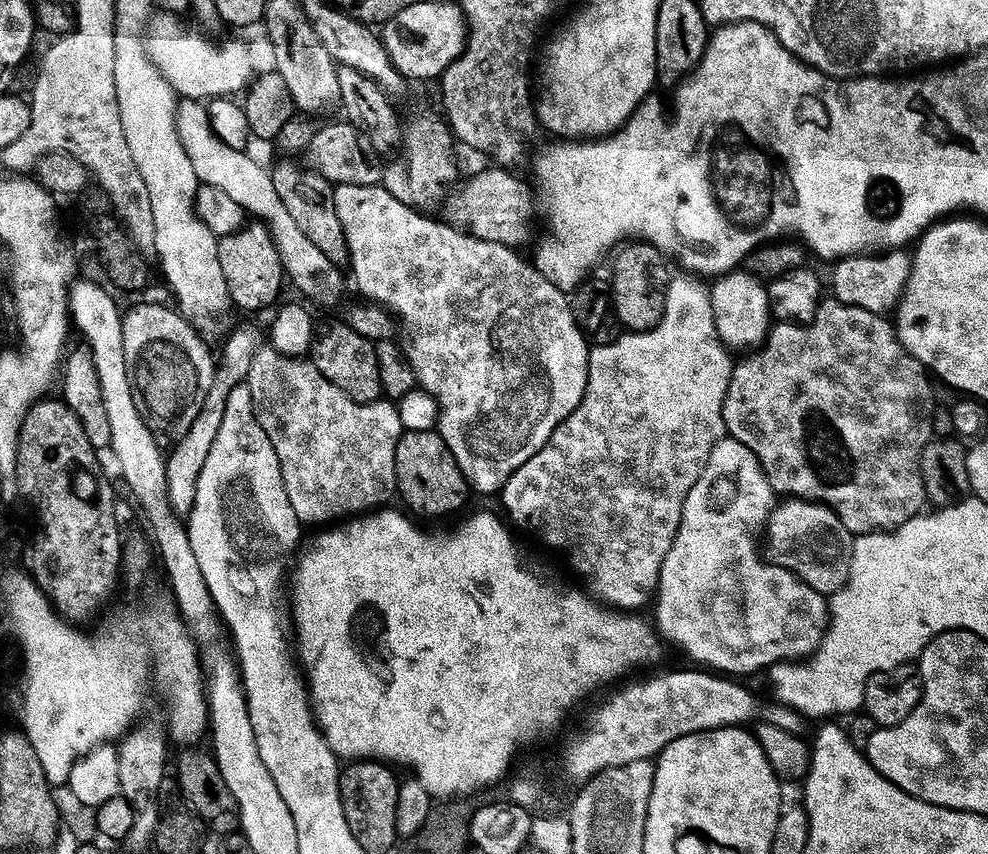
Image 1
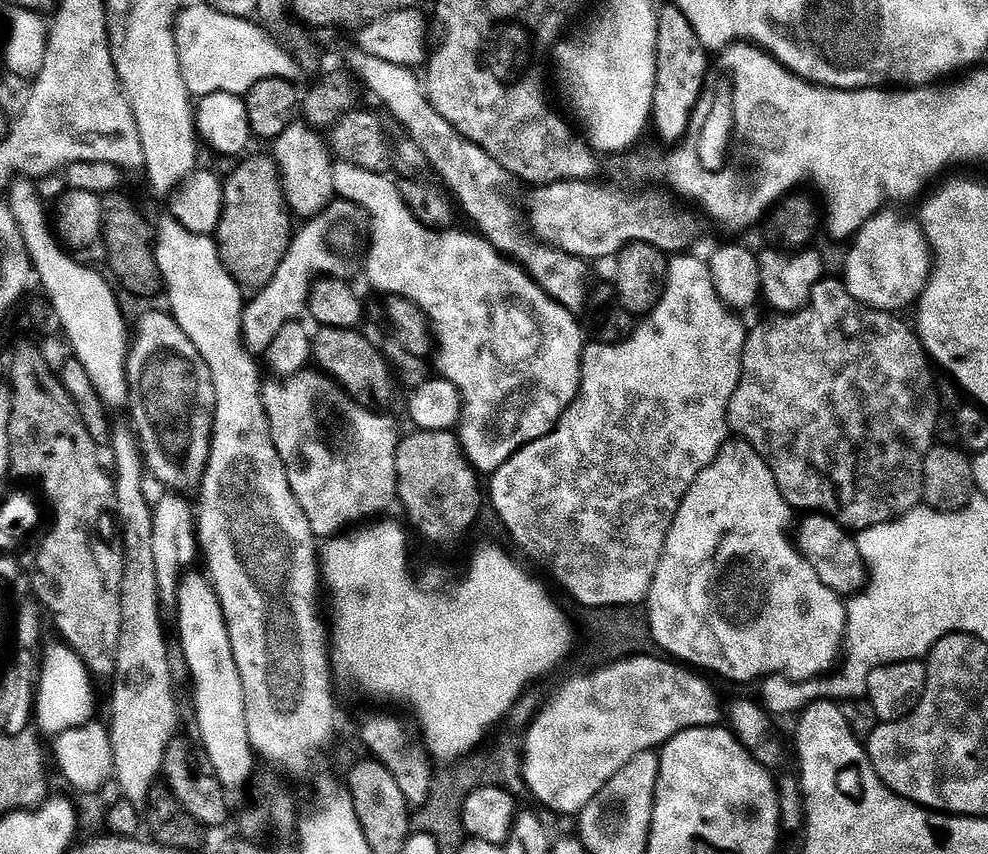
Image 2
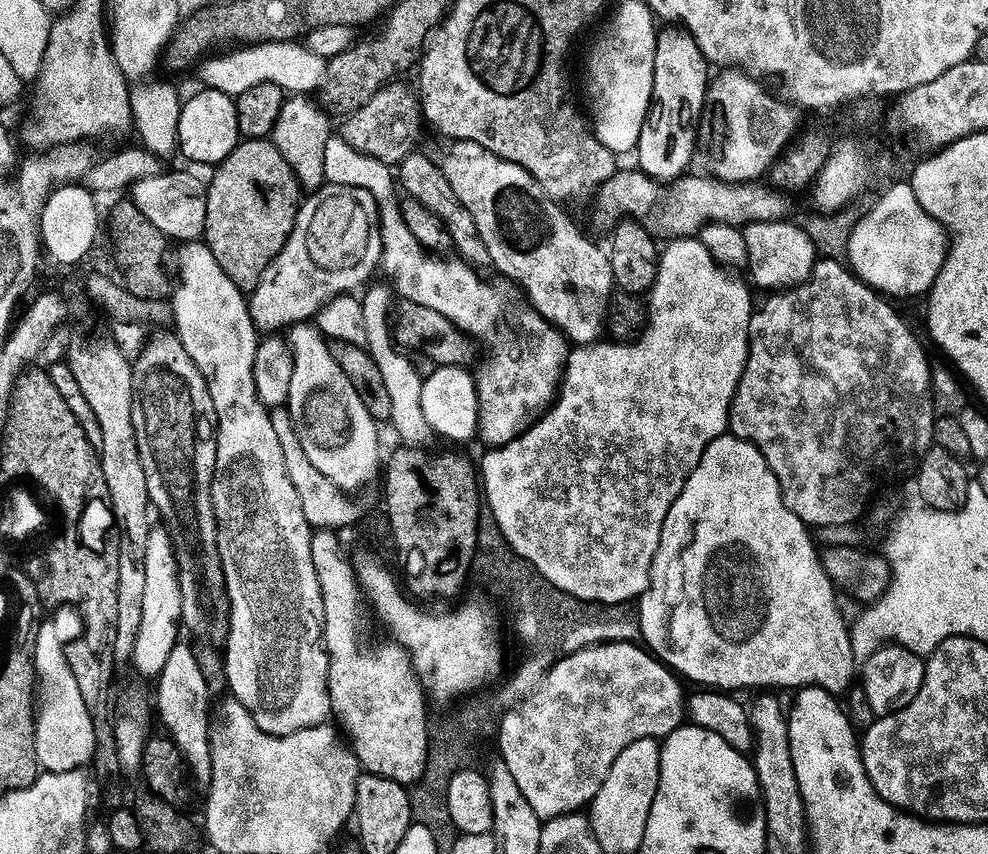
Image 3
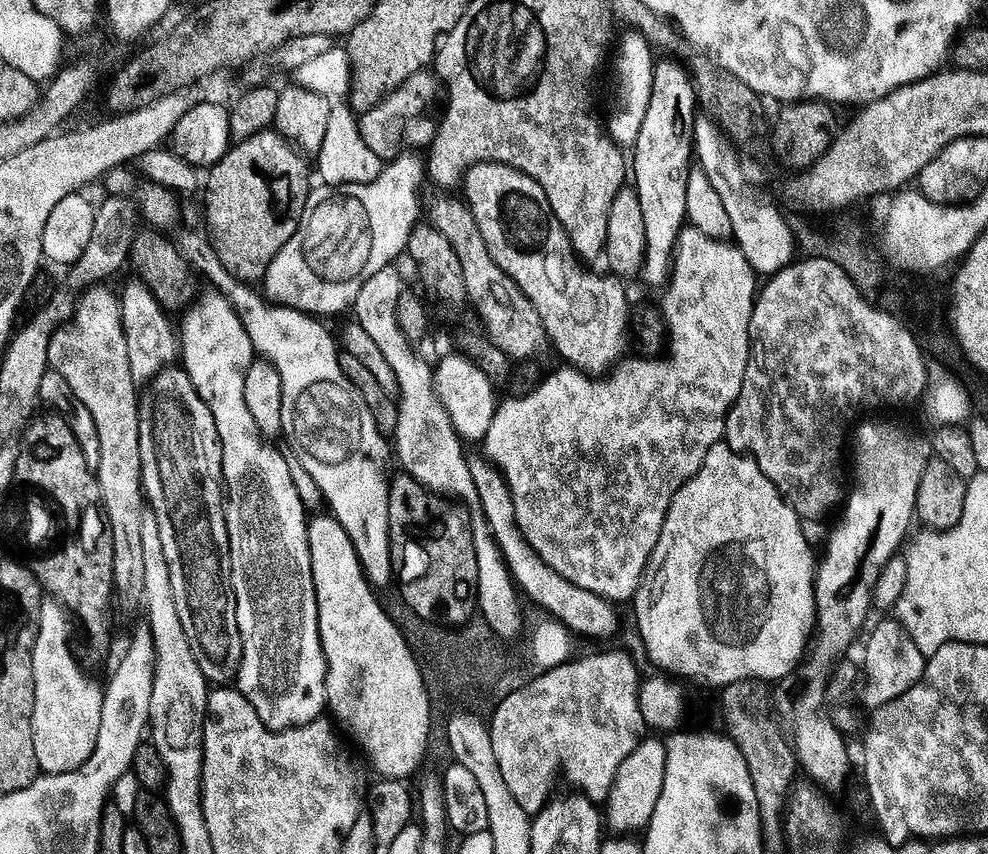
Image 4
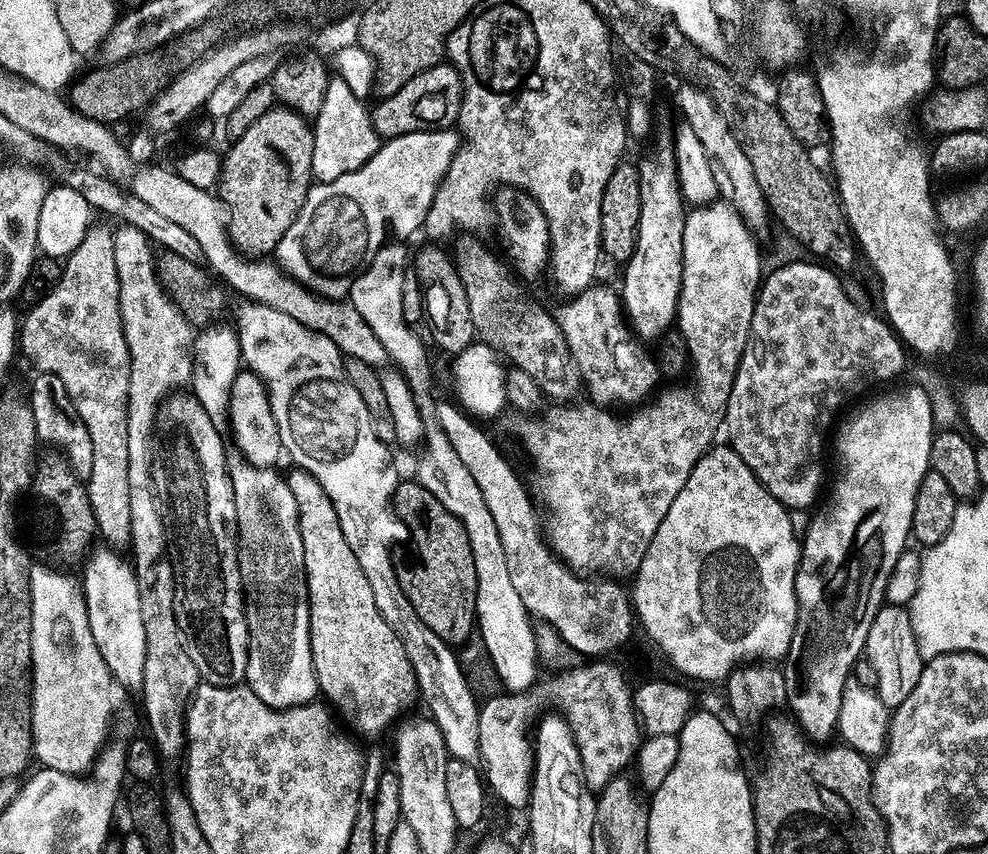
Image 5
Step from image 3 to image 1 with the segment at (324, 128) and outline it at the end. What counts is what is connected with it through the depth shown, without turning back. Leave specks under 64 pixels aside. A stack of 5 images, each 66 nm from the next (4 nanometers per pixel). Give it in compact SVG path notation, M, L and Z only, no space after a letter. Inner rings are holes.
M280 158L276 165L270 168L274 182L274 192L278 194L288 213L294 218L295 225L307 238L322 250L326 258L340 266L347 261L348 243L342 230L342 222L338 222L338 214L334 206L333 184L322 174L305 166L296 158ZM300 161L300 164L299 162Z

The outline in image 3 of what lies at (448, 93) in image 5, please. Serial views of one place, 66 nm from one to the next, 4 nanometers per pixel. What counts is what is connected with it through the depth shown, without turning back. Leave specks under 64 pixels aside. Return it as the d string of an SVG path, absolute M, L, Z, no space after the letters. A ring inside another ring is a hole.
M396 83L385 85L374 94L374 98L370 98L370 102L366 102L366 106L358 106L358 110L343 117L341 124L344 125L338 128L338 134L354 150L365 152L389 166L399 165L413 151L412 124L422 120L417 93Z

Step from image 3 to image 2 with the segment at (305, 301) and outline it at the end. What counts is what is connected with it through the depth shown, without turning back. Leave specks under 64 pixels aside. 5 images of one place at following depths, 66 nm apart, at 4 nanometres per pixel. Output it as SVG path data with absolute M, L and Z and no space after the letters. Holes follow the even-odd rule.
M334 198L323 212L307 217L295 229L289 240L286 254L278 264L277 270L253 296L243 305L241 314L242 343L253 356L263 355L268 344L281 326L297 319L307 307L308 293L318 275L345 277L350 260L348 254L354 246L354 234L344 223L354 206L348 200Z

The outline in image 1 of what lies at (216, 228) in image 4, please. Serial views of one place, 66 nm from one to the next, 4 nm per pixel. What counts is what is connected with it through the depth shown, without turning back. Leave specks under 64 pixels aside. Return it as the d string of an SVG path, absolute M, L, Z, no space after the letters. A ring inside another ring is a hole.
M260 222L251 223L217 239L218 266L222 266L222 278L231 303L244 312L260 312L275 302L280 287L286 284L286 275L267 227Z

